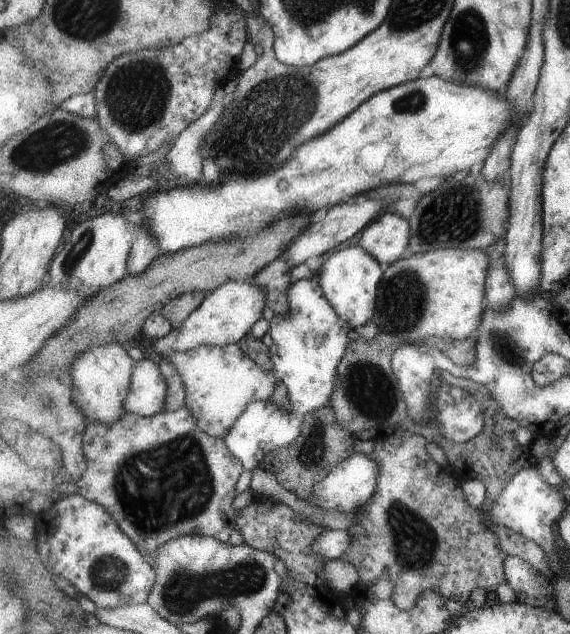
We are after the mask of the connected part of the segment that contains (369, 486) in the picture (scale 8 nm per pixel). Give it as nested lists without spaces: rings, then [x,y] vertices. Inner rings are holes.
[[[356,452],[347,461],[332,470],[332,474],[328,474],[322,482],[316,484],[309,502],[321,506],[322,510],[356,514],[360,506],[364,506],[378,490],[378,476],[380,476],[380,464],[374,458]]]

